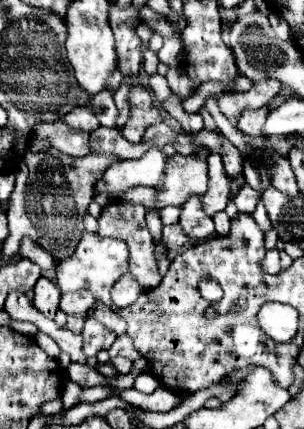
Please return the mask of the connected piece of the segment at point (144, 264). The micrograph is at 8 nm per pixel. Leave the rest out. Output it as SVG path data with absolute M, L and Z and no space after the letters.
M114 201L114 209L102 209L98 217L98 235L100 237L116 237L128 245L130 251L130 273L140 281L144 289L152 289L160 283L160 273L154 259L154 239L146 227L146 209L128 201Z

